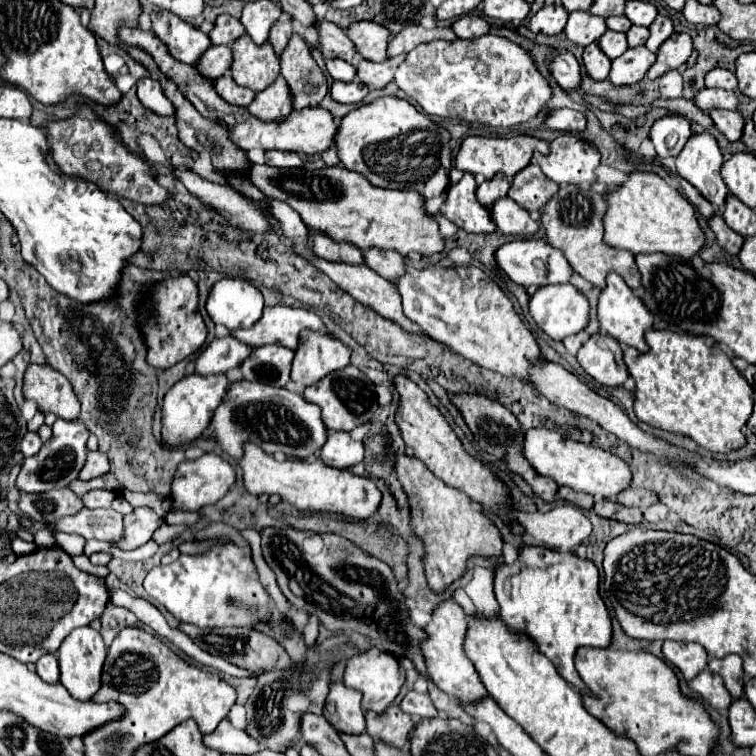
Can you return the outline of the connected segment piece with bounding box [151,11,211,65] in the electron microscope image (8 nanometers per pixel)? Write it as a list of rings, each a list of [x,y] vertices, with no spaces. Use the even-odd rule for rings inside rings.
[[[167,11],[151,13],[153,33],[165,43],[169,55],[181,63],[195,65],[203,51],[211,45],[209,37],[187,21]]]

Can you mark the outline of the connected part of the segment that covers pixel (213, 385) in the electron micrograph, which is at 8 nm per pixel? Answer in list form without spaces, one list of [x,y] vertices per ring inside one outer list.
[[[199,373],[185,375],[181,381],[177,381],[165,395],[163,401],[163,443],[179,447],[187,441],[197,439],[203,435],[203,431],[209,427],[211,417],[215,409],[223,403],[223,397],[229,389],[229,379],[227,375],[209,375],[203,377]]]

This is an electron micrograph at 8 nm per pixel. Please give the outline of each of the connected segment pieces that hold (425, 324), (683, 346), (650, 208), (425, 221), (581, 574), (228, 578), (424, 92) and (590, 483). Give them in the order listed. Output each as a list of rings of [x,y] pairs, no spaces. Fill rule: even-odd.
[[[479,267],[407,269],[405,275],[395,281],[395,287],[403,301],[403,313],[417,323],[427,337],[485,369],[527,381],[527,369],[541,357],[539,345],[515,313],[509,297]]]
[[[649,329],[645,333],[645,341],[649,345],[649,353],[639,353],[633,347],[625,347],[623,357],[629,369],[629,375],[635,379],[635,415],[639,421],[663,429],[675,435],[691,437],[699,447],[713,453],[729,453],[745,445],[743,425],[747,423],[753,411],[753,387],[745,381],[745,377],[733,367],[731,359],[723,351],[711,351],[705,343],[705,337],[691,337],[687,333],[675,331],[655,331]]]
[[[631,173],[627,183],[619,185],[617,191],[607,195],[607,201],[609,209],[603,217],[603,239],[611,247],[627,249],[633,255],[659,251],[665,255],[679,255],[683,259],[691,259],[705,245],[705,235],[697,223],[693,205],[655,173]]]
[[[251,165],[247,177],[253,185],[263,189],[267,197],[287,201],[309,229],[323,229],[325,233],[331,233],[335,241],[351,241],[359,249],[393,249],[403,257],[411,251],[419,255],[433,255],[445,247],[437,219],[425,211],[425,199],[417,191],[381,189],[371,185],[361,173],[341,167],[313,169],[311,185],[309,171],[303,167],[277,169],[269,165]]]
[[[523,547],[519,551],[519,559],[513,565],[501,565],[495,573],[495,597],[501,605],[499,617],[503,619],[503,623],[507,625],[507,629],[529,637],[537,651],[543,653],[559,671],[559,675],[573,685],[575,689],[579,689],[585,695],[591,695],[589,689],[583,685],[581,677],[577,675],[577,671],[573,669],[573,657],[575,651],[583,645],[589,647],[609,647],[611,645],[611,617],[607,611],[607,605],[603,603],[601,595],[599,595],[599,573],[597,567],[587,561],[587,559],[579,559],[573,553],[555,553],[543,547]]]
[[[215,543],[205,553],[179,555],[179,559],[173,561],[171,565],[151,569],[143,581],[143,587],[173,617],[203,629],[205,627],[249,627],[249,629],[261,631],[261,625],[269,623],[273,615],[269,605],[269,593],[263,589],[259,581],[259,573],[255,569],[249,545],[237,547],[235,543]]]
[[[483,35],[479,39],[471,39],[471,41],[463,41],[463,39],[455,39],[451,43],[447,41],[431,41],[431,43],[423,43],[419,47],[415,47],[407,59],[399,65],[397,73],[395,73],[395,83],[401,91],[407,93],[407,97],[411,97],[427,115],[439,115],[439,117],[459,117],[459,119],[465,119],[465,121],[479,121],[479,123],[485,123],[485,125],[491,125],[491,127],[513,127],[517,123],[523,123],[523,121],[529,121],[531,117],[535,117],[539,113],[539,109],[543,105],[549,103],[551,99],[551,87],[547,85],[547,79],[537,71],[533,59],[527,55],[527,51],[523,51],[519,45],[503,39],[503,37],[497,37],[497,35]]]
[[[527,429],[523,441],[523,455],[539,475],[551,477],[559,485],[567,485],[575,491],[583,491],[589,495],[615,499],[623,489],[631,485],[631,471],[623,459],[599,447],[573,441],[553,429]]]

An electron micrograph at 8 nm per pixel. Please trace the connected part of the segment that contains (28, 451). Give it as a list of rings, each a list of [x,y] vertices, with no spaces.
[[[27,433],[27,435],[23,437],[23,441],[21,441],[21,453],[23,453],[25,457],[31,457],[31,455],[35,455],[39,449],[41,449],[41,439],[39,439],[39,435],[37,435],[37,433]]]

